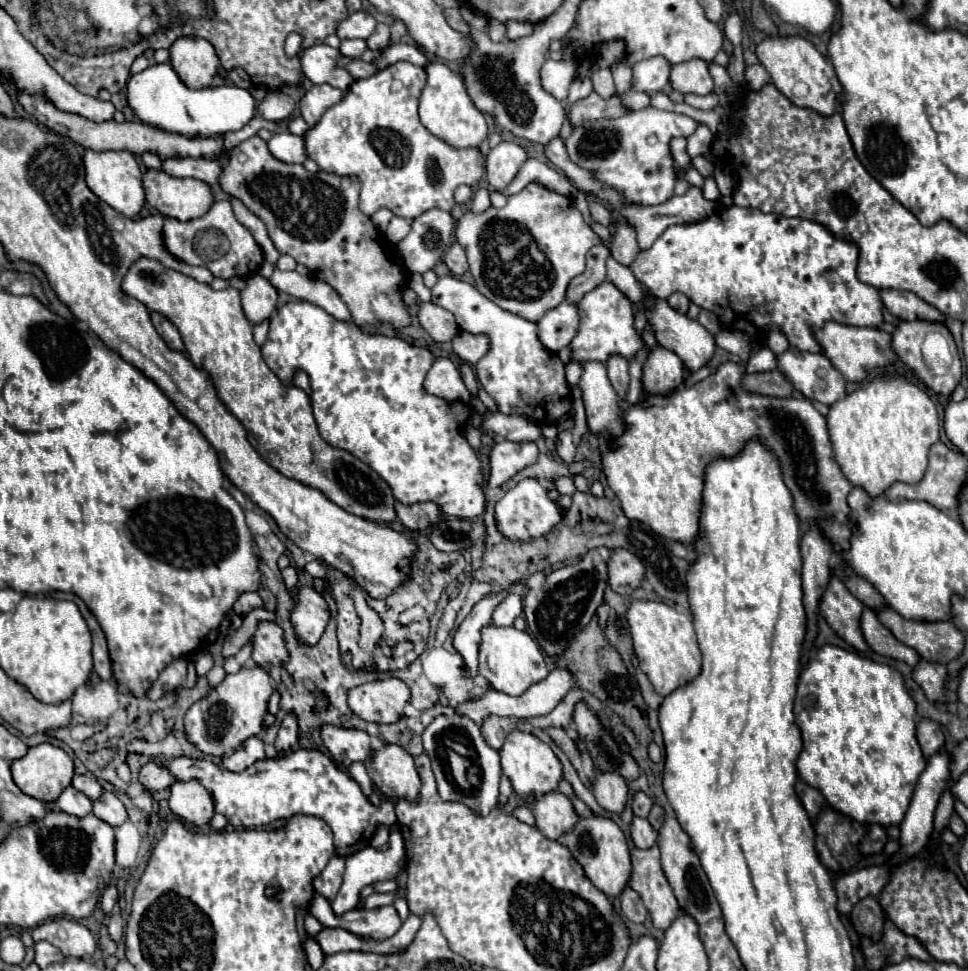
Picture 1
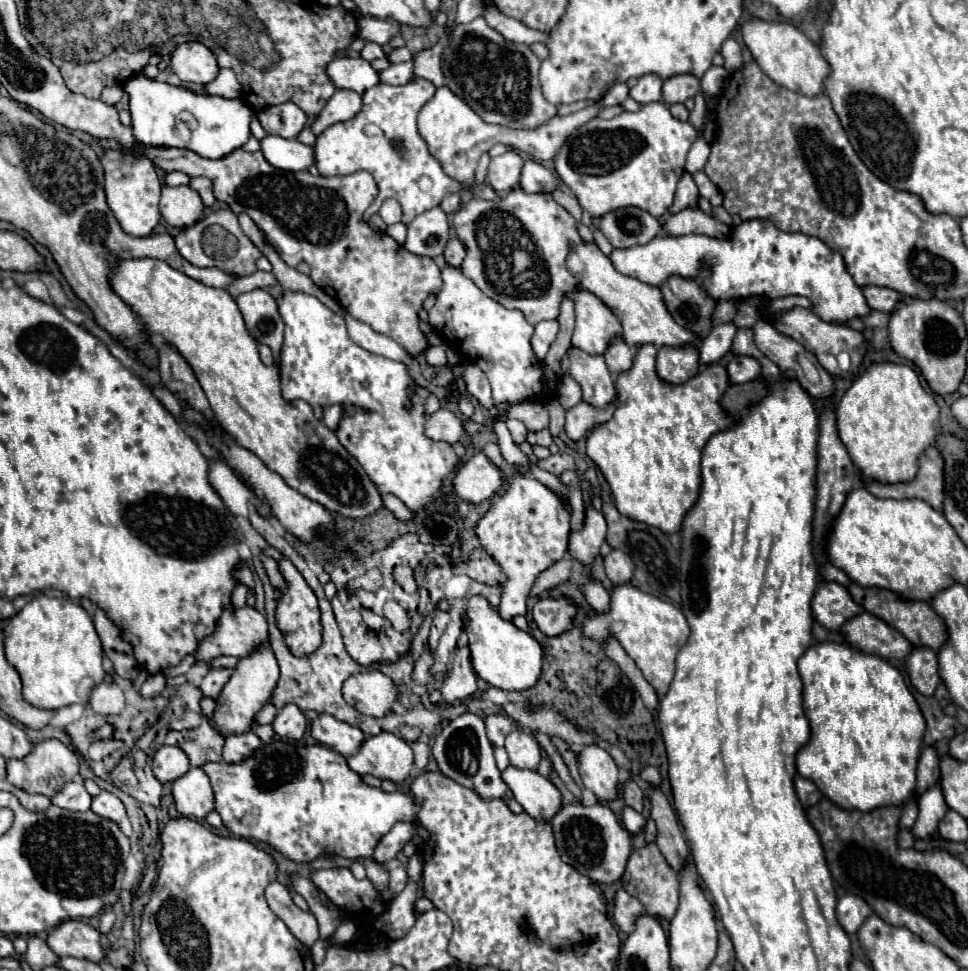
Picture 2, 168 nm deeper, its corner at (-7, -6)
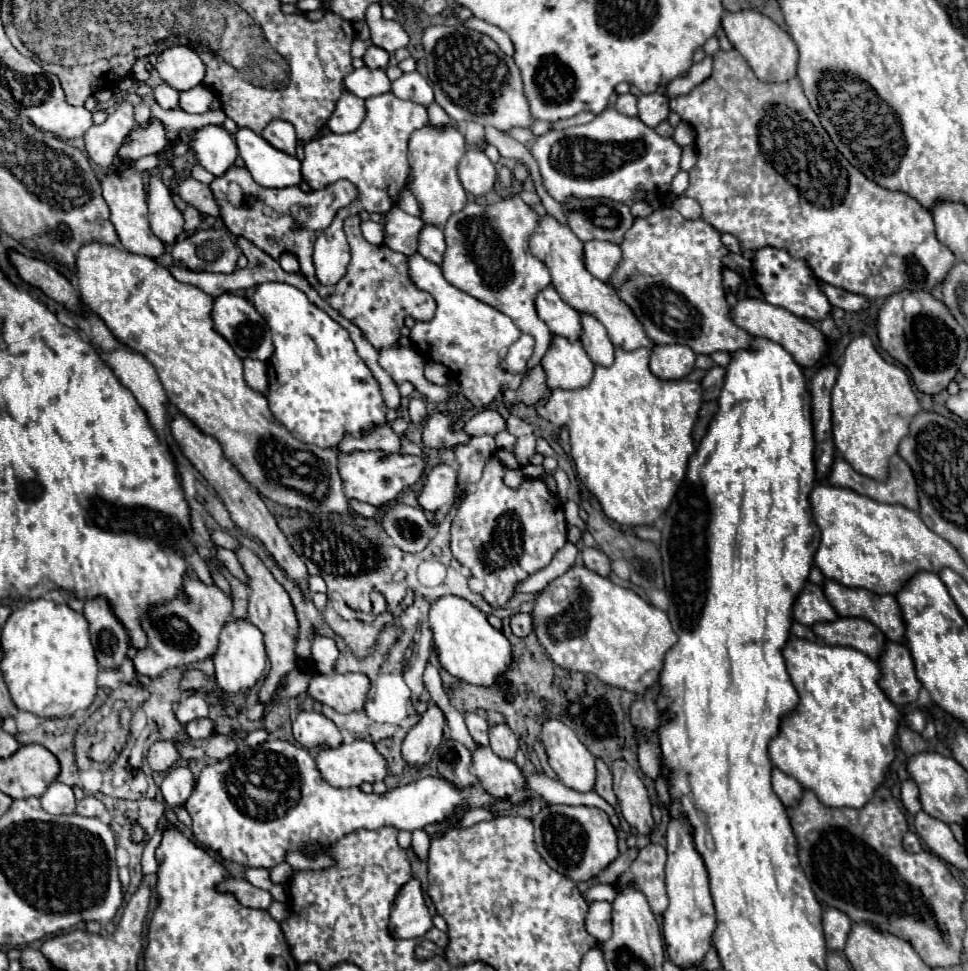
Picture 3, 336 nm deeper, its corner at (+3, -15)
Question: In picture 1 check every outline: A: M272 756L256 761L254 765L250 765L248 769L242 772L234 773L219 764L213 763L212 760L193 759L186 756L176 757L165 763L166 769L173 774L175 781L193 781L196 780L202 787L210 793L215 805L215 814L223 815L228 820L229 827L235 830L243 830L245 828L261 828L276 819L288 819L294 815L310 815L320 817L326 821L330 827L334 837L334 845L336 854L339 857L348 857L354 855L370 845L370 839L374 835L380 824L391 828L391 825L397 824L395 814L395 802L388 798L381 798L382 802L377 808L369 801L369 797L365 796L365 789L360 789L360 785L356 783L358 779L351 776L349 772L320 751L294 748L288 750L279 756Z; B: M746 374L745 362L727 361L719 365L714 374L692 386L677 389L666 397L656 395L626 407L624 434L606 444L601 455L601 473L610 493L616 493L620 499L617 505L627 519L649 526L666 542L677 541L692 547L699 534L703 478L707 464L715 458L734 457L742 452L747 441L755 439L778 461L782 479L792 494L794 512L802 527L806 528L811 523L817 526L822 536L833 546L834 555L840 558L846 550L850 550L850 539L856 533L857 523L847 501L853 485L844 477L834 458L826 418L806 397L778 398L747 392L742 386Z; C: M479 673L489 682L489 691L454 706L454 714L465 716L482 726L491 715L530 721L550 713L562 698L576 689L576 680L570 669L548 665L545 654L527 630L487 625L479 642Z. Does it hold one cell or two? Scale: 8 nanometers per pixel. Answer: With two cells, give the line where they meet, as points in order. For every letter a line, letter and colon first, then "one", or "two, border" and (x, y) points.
A: one
B: one
C: two, border (550, 665), (542, 680), (534, 682), (517, 696), (490, 688)

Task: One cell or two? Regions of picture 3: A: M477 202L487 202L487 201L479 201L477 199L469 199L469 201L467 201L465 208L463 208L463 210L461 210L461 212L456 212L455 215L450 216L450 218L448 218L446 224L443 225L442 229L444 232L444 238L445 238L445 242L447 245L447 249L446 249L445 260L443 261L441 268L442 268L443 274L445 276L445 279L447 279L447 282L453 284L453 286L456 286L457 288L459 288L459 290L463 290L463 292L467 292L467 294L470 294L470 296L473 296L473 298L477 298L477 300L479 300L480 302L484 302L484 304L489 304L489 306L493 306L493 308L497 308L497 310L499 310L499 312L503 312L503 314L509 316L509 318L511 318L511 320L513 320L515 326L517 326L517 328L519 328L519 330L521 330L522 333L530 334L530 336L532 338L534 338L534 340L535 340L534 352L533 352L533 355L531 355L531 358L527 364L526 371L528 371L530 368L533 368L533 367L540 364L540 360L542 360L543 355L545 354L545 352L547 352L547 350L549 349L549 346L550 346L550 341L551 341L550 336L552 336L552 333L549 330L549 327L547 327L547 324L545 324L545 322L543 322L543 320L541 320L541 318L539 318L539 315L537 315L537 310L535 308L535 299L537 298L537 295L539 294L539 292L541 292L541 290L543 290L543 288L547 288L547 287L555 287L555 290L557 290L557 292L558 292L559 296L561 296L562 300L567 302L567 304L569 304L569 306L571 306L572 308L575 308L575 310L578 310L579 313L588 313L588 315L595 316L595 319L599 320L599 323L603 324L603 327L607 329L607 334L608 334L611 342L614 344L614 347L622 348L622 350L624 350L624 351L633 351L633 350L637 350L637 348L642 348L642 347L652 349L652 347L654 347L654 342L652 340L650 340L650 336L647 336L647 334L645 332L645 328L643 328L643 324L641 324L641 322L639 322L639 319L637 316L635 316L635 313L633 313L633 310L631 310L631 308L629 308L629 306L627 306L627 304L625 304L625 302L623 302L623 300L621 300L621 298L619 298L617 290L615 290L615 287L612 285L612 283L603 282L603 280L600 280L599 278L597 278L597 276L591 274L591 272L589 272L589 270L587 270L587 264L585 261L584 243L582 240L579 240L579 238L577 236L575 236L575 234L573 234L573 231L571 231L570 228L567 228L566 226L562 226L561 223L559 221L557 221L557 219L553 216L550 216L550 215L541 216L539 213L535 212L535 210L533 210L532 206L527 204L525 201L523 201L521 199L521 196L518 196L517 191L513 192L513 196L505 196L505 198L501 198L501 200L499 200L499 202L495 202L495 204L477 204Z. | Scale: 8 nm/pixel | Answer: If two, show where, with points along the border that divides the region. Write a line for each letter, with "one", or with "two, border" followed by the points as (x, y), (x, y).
A: two, border (542, 216), (539, 225), (528, 239), (528, 249), (544, 263), (549, 272), (552, 286)

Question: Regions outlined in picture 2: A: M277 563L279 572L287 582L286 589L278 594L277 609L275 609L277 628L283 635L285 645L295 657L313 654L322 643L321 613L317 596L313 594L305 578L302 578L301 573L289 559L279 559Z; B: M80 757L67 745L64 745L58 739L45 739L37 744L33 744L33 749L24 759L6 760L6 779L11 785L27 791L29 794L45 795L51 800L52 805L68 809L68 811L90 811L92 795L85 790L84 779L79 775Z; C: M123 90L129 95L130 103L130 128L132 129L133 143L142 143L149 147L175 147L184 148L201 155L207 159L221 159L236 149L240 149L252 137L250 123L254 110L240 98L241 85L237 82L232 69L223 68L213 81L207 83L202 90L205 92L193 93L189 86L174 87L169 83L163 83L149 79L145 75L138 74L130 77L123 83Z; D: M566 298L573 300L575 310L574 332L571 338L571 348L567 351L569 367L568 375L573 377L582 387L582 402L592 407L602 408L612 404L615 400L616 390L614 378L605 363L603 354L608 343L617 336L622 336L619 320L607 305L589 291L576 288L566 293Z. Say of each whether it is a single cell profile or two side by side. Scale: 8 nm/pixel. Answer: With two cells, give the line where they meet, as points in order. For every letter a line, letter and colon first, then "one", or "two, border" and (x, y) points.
A: one
B: two, border (78, 775), (69, 780), (51, 799)
C: two, border (205, 94), (220, 95), (225, 98), (239, 98)
D: two, border (572, 346), (577, 346), (591, 354), (600, 354), (602, 356)

